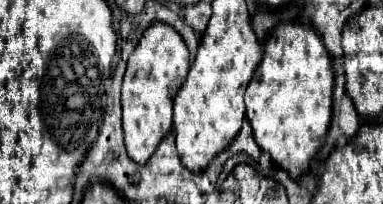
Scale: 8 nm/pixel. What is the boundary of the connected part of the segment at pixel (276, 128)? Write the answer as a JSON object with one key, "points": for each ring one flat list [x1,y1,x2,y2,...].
{"points":[[282,23,270,31,264,43,264,59,258,65,248,89,246,89,246,117,252,125,254,141,258,147,270,155,270,159,292,179,300,179,308,169,310,161,318,153,324,143,324,137,330,127,332,117,332,87,334,87,334,71,332,59,320,39,320,35,302,23]]}

